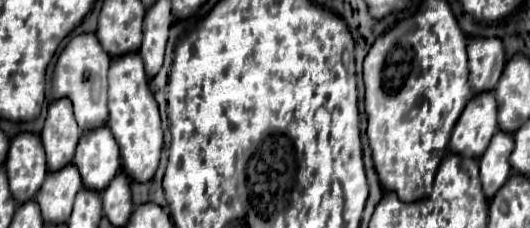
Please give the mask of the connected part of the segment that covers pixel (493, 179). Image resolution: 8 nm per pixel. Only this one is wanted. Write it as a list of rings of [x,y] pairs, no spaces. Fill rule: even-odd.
[[[494,134],[486,154],[480,158],[480,182],[486,198],[492,198],[510,176],[510,150],[514,140],[510,134]]]

